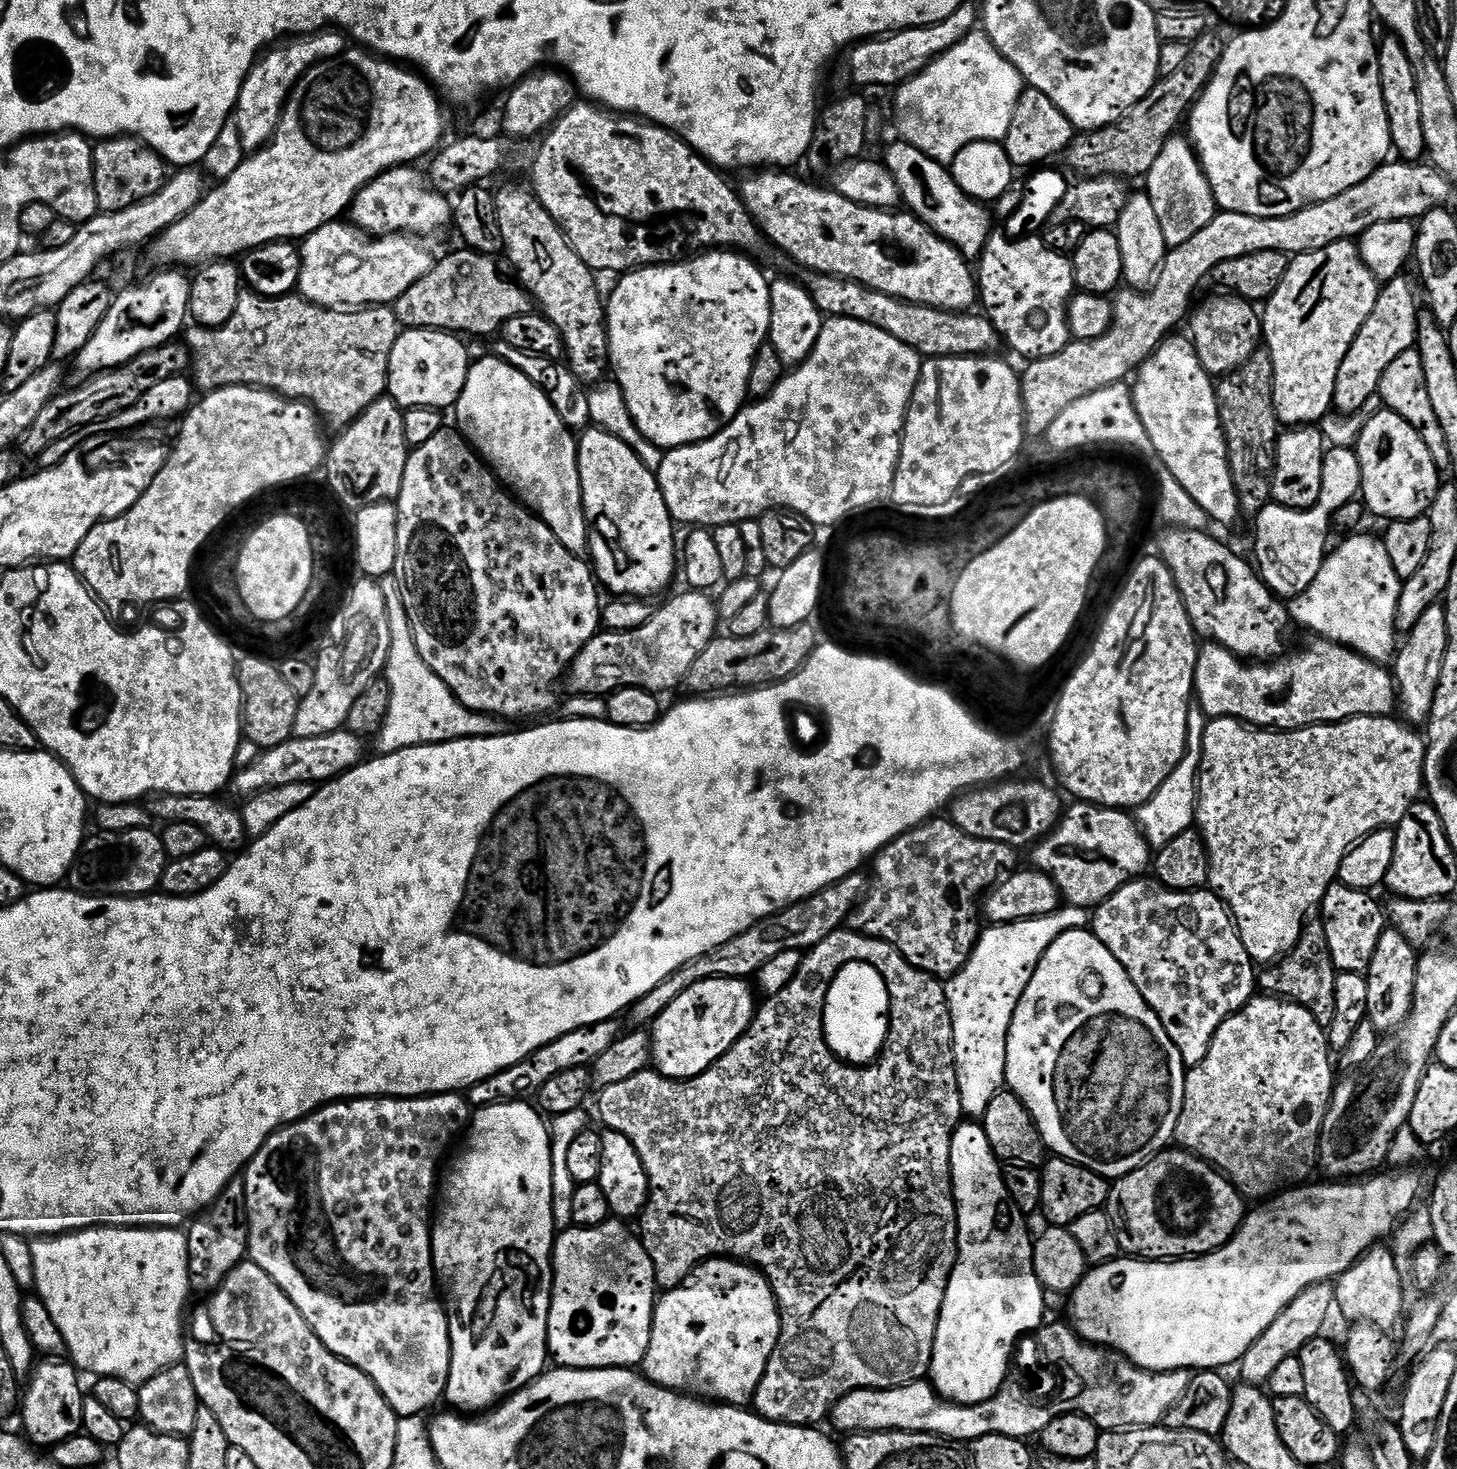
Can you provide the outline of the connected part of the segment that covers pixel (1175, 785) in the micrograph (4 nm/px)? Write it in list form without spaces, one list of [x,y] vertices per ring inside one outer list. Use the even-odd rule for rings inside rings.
[[[1192,706],[1188,710],[1188,749],[1184,751],[1182,762],[1158,786],[1156,793],[1145,804],[1135,809],[1134,819],[1139,825],[1141,834],[1148,840],[1148,847],[1158,850],[1166,846],[1166,842],[1174,842],[1178,834],[1189,831],[1196,819],[1196,790],[1200,779],[1200,763],[1202,762],[1202,734],[1206,717],[1199,707]]]

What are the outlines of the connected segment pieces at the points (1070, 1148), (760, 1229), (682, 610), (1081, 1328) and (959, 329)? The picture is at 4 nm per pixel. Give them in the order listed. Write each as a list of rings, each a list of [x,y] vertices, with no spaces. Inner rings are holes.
[[[1088,928],[1063,932],[1056,941],[1042,954],[1038,966],[1034,970],[1034,978],[1030,978],[1030,986],[1026,986],[1026,994],[1018,1002],[1014,1010],[1014,1018],[1010,1022],[1010,1034],[1006,1042],[1006,1074],[1007,1087],[1024,1103],[1026,1110],[1034,1118],[1040,1136],[1044,1139],[1044,1147],[1059,1159],[1069,1160],[1078,1166],[1086,1166],[1105,1178],[1119,1178],[1140,1168],[1152,1156],[1165,1151],[1173,1143],[1178,1126],[1178,1118],[1182,1114],[1182,1106],[1186,1099],[1184,1077],[1186,1069],[1182,1062],[1182,1054],[1178,1054],[1178,1046],[1170,1042],[1162,1022],[1150,1010],[1150,1006],[1142,998],[1138,986],[1126,974],[1122,962],[1102,946],[1095,932]]]
[[[841,930],[830,934],[830,938],[822,938],[818,946],[809,948],[798,974],[786,986],[786,990],[781,990],[778,994],[767,997],[757,1007],[756,1016],[752,1019],[752,1025],[734,1042],[734,1046],[710,1070],[698,1074],[692,1080],[667,1080],[655,1070],[645,1070],[634,1074],[634,1078],[626,1078],[626,1082],[617,1082],[615,1086],[606,1086],[599,1089],[600,1096],[600,1120],[604,1123],[605,1129],[626,1134],[630,1142],[634,1142],[634,1150],[638,1150],[638,1158],[642,1158],[642,1166],[648,1175],[648,1205],[644,1207],[643,1216],[639,1217],[638,1235],[644,1242],[646,1254],[650,1254],[650,1262],[654,1262],[654,1274],[656,1275],[656,1287],[660,1290],[676,1288],[693,1268],[703,1264],[705,1260],[715,1260],[717,1258],[727,1258],[738,1260],[746,1264],[751,1264],[753,1268],[764,1273],[768,1284],[772,1287],[772,1293],[776,1296],[776,1305],[780,1311],[780,1333],[778,1334],[778,1346],[774,1354],[770,1354],[770,1362],[766,1366],[766,1374],[762,1374],[762,1382],[758,1382],[758,1390],[754,1401],[754,1411],[757,1416],[764,1420],[771,1420],[774,1424],[794,1424],[797,1426],[816,1426],[829,1419],[831,1410],[837,1402],[846,1394],[854,1390],[866,1390],[867,1388],[901,1388],[907,1384],[914,1384],[923,1381],[928,1376],[928,1367],[932,1365],[932,1355],[934,1354],[934,1338],[938,1334],[938,1318],[942,1310],[942,1302],[946,1298],[946,1286],[952,1277],[952,1271],[956,1265],[956,1255],[958,1254],[958,1222],[956,1221],[956,1200],[952,1197],[952,1167],[950,1166],[950,1146],[952,1145],[952,1135],[956,1132],[956,1127],[962,1123],[964,1111],[962,1110],[962,1098],[960,1097],[960,1087],[958,1086],[958,1074],[956,1073],[956,1055],[952,1047],[954,1046],[954,1026],[952,1025],[952,1015],[948,1009],[948,999],[944,993],[945,985],[939,979],[906,962],[904,955],[894,946],[882,942],[873,936],[863,936],[860,932],[851,930]],[[847,964],[869,964],[882,974],[886,982],[886,990],[890,994],[890,1014],[888,1015],[888,1037],[884,1043],[884,1048],[876,1057],[875,1061],[867,1066],[853,1066],[845,1064],[838,1059],[828,1048],[828,1043],[824,1037],[824,1007],[826,1006],[826,994],[842,966]]]
[[[684,590],[681,596],[676,596],[668,601],[662,608],[657,607],[653,611],[652,617],[642,626],[634,630],[625,632],[601,631],[583,650],[578,654],[578,658],[566,673],[566,685],[569,693],[578,696],[598,696],[607,698],[619,688],[641,688],[647,692],[665,694],[671,688],[676,688],[685,683],[688,679],[688,671],[698,662],[702,650],[710,646],[710,642],[716,639],[718,629],[716,624],[721,623],[718,604],[712,600],[707,591],[704,590]]]
[[[1401,1171],[1401,1176],[1376,1174],[1363,1182],[1309,1183],[1290,1188],[1261,1203],[1264,1204],[1261,1208],[1253,1212],[1251,1209],[1232,1241],[1206,1256],[1171,1262],[1117,1258],[1109,1264],[1095,1265],[1084,1273],[1080,1285],[1070,1294],[1071,1327],[1081,1340],[1119,1352],[1130,1363],[1148,1372],[1224,1370],[1227,1364],[1239,1365],[1246,1350],[1262,1338],[1266,1326],[1270,1326],[1298,1294],[1312,1284],[1335,1281],[1366,1252],[1377,1247],[1383,1236],[1393,1235],[1398,1222],[1418,1204],[1416,1195],[1420,1192],[1420,1180],[1410,1172]]]
[[[813,272],[807,278],[808,293],[814,298],[814,306],[818,306],[818,310],[825,317],[866,322],[866,326],[886,330],[890,338],[898,338],[898,342],[910,346],[910,350],[917,352],[921,358],[986,356],[995,353],[996,347],[1001,347],[1001,338],[996,327],[988,321],[987,315],[975,316],[975,311],[972,310],[947,312],[921,304],[907,304],[890,294],[867,288],[865,284],[821,272]]]

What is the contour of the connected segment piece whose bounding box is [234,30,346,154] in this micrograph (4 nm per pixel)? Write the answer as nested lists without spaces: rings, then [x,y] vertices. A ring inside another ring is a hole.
[[[339,30],[314,32],[310,36],[289,39],[257,59],[244,79],[234,113],[245,153],[258,152],[271,141],[284,113],[284,105],[292,95],[292,89],[315,64],[339,58],[346,50],[344,40],[346,41],[345,33]]]

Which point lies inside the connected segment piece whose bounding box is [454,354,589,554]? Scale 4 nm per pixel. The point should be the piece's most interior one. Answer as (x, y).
(533, 454)

